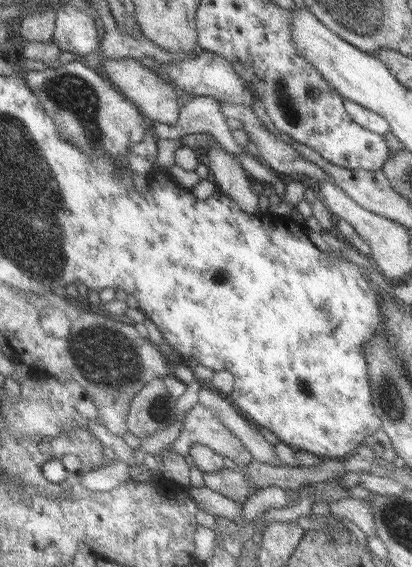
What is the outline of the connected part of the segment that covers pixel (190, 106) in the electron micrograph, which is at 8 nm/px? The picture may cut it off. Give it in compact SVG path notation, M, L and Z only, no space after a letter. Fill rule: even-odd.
M190 97L180 108L175 124L150 123L150 129L159 139L181 139L193 133L205 133L227 153L239 156L245 149L233 141L225 117L219 110L219 102L207 97Z

